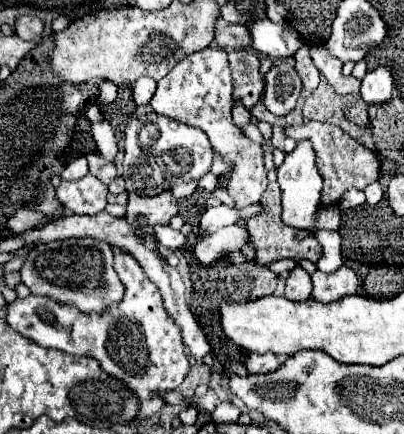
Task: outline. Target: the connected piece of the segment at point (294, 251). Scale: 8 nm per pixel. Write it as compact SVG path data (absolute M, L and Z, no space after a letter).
M268 183L260 203L264 205L264 213L258 215L258 217L248 219L248 233L252 237L252 243L258 249L256 251L256 263L266 265L266 263L272 263L272 261L284 259L284 257L294 259L294 261L296 259L308 259L312 263L318 263L318 259L322 257L322 245L312 235L302 239L302 241L296 241L294 239L296 229L290 229L290 227L282 225L282 219L280 219L280 211L282 211L282 207L280 207L280 189L278 189L276 183Z

